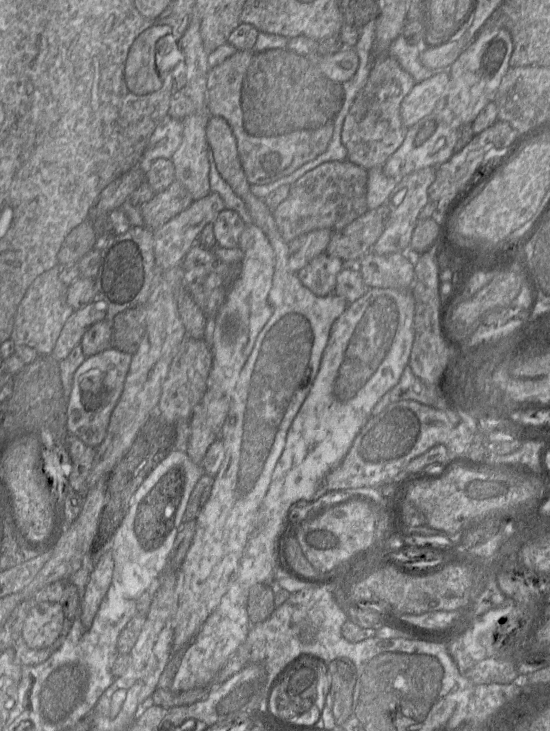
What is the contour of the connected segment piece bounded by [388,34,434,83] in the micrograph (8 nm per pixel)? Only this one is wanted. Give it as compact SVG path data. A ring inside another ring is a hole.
M400 34L388 50L388 54L413 77L416 83L422 82L434 74L434 71L426 68L420 61L422 49L420 44L411 44L403 34Z

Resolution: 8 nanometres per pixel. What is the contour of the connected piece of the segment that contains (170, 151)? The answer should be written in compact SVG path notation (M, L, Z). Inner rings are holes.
M167 115L151 134L143 152L141 163L147 165L158 158L171 160L182 139L182 121Z

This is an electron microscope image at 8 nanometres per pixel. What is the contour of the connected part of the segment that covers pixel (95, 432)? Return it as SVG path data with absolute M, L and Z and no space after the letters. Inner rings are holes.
M109 347L86 357L73 375L67 405L67 430L86 445L97 448L105 438L113 409L115 408L127 375L132 355Z

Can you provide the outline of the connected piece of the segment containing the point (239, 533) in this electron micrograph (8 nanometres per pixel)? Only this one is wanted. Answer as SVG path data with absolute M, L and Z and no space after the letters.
M210 116L206 128L206 138L221 177L244 201L252 218L252 224L258 226L265 233L274 250L275 271L268 296L273 313L259 333L254 348L240 373L226 420L220 431L220 439L225 447L225 457L219 472L214 477L210 497L196 519L195 536L179 569L178 610L174 619L173 654L182 653L191 643L228 591L249 537L256 528L259 509L283 452L288 429L318 373L332 325L348 306L348 302L335 293L325 297L316 296L302 284L297 274L290 270L288 243L277 228L272 210L266 206L262 199L252 194L250 183L241 165L235 136L227 121L219 116Z

